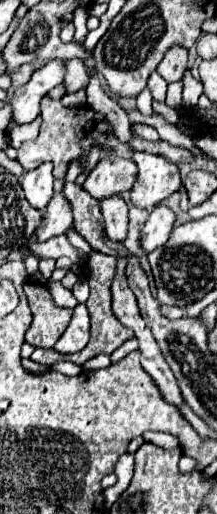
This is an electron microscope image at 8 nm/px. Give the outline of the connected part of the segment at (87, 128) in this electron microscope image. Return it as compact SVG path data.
M44 98L44 106L42 106L42 112L40 112L40 134L36 140L30 140L30 142L24 142L18 150L18 162L22 164L24 170L34 170L38 168L42 162L52 162L54 166L54 178L60 178L64 180L66 176L66 170L70 164L80 164L82 168L86 166L88 162L88 156L90 156L90 150L94 144L102 146L102 150L114 150L116 156L120 158L132 158L134 152L150 152L150 154L158 154L158 156L164 156L168 162L174 162L174 164L180 164L180 162L192 162L194 160L194 154L186 148L178 148L178 146L172 146L168 142L158 140L155 142L149 142L148 140L142 140L140 136L136 136L132 132L132 140L130 142L120 142L110 126L110 122L94 112L92 108L66 108L62 106L60 100L52 100L52 98Z

